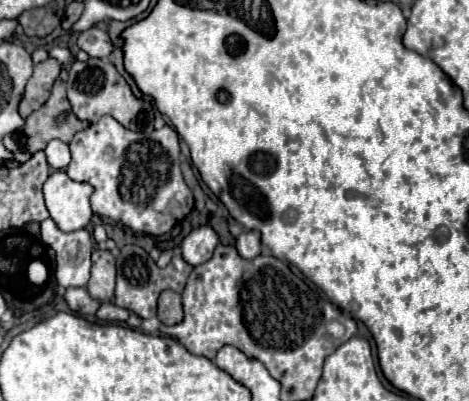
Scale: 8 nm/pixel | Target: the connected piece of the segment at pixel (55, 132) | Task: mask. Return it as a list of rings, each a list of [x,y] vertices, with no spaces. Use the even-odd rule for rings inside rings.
[[[57,81],[53,85],[53,91],[47,103],[25,119],[25,125],[17,133],[17,137],[19,137],[21,149],[37,153],[37,151],[43,151],[47,143],[53,139],[71,143],[73,135],[87,127],[89,127],[87,121],[79,121],[73,115],[71,105],[65,97],[65,83]]]

